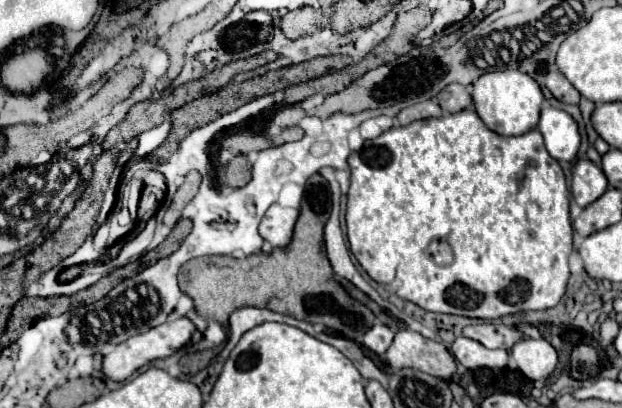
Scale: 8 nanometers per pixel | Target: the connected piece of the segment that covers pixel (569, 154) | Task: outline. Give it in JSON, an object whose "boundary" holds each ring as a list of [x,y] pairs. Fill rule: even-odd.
{"boundary":[[[544,107],[538,123],[548,153],[558,161],[574,161],[580,149],[580,131],[572,115],[562,109]]]}

